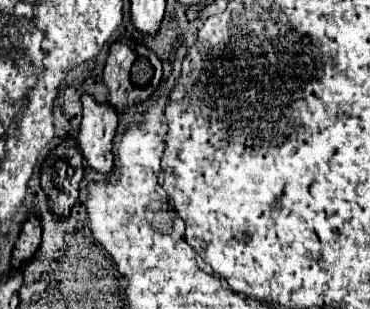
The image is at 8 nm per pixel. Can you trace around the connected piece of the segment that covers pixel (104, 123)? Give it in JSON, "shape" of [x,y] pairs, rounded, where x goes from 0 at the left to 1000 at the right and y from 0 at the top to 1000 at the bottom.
{"shape":[[[222,307],[227,379],[211,463],[232,528],[265,560],[303,560],[303,450],[319,405],[314,353],[286,327],[270,333],[249,307]]]}

